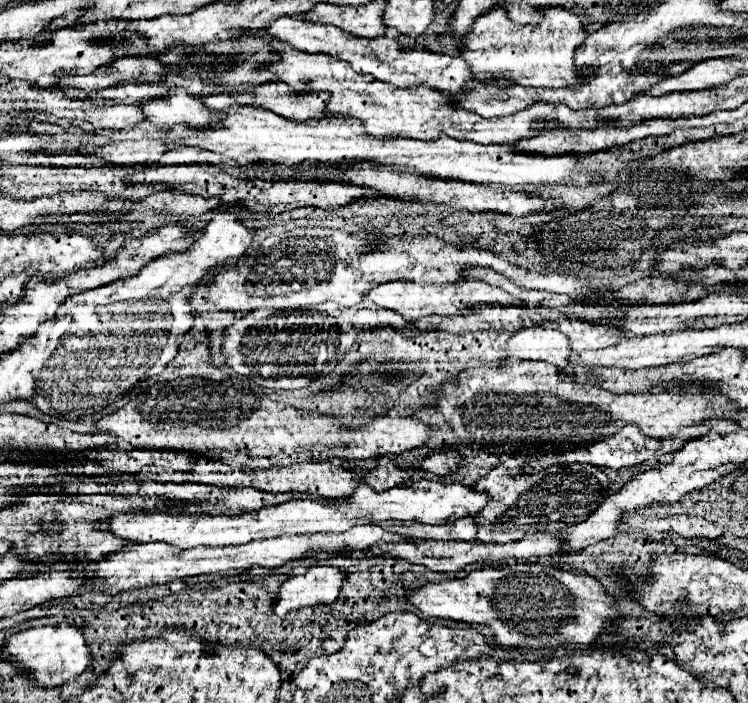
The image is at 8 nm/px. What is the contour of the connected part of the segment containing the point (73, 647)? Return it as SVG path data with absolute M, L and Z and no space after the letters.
M60 621L56 625L18 631L6 639L4 651L10 653L12 655L10 659L20 663L22 669L26 669L30 675L34 675L32 679L40 687L56 687L56 685L74 681L92 663L92 655L90 655L86 641L84 641L82 629L76 625L64 623L64 621Z

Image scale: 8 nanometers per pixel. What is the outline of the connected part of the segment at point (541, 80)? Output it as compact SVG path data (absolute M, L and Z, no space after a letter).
M498 5L476 19L466 35L466 41L458 47L462 57L472 67L474 77L480 81L504 77L524 87L572 89L590 79L594 73L594 67L578 71L574 63L576 49L586 41L586 37L586 25L580 25L578 15L562 7L544 7L544 19L538 25L516 25L508 19L506 9Z

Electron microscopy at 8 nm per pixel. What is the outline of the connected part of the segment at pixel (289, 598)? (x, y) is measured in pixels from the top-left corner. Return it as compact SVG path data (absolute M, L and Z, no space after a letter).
M310 567L304 575L288 577L278 597L274 599L274 613L286 617L288 611L312 605L334 603L342 587L344 573L336 567Z

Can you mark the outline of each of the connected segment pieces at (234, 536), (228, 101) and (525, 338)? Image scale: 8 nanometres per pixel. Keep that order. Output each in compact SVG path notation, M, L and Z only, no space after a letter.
M414 481L412 485L392 487L376 493L370 485L360 485L352 497L338 499L334 505L322 505L318 501L298 499L288 501L278 507L262 507L258 511L242 511L238 515L204 515L204 513L128 513L114 515L108 521L100 521L96 529L110 529L114 535L128 539L132 543L166 541L172 545L196 547L196 545L240 545L254 539L268 539L280 535L300 535L300 533L344 533L356 525L378 523L386 519L418 521L430 525L446 525L452 519L478 515L490 501L490 495L476 491L474 487L462 483L440 483L440 481Z
M262 83L262 85L254 85L252 91L248 93L212 93L212 95L200 95L202 103L212 109L212 111L228 111L232 105L252 105L252 107L266 107L270 111L274 111L280 117L290 117L294 121L306 121L312 117L326 117L326 103L328 103L328 93L304 93L298 95L294 93L290 87L286 87L286 83Z
M522 329L506 341L506 351L516 359L538 359L558 367L570 357L568 339L558 331Z

